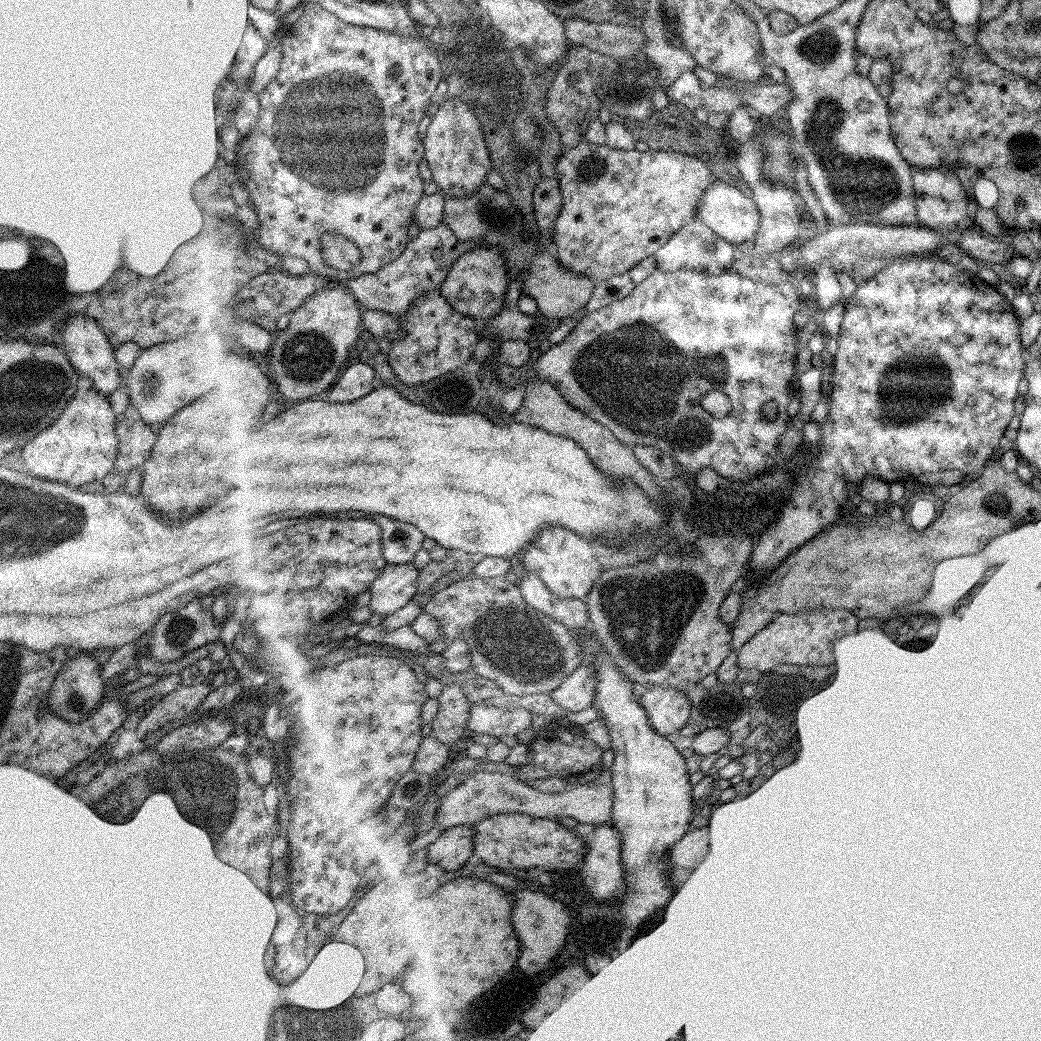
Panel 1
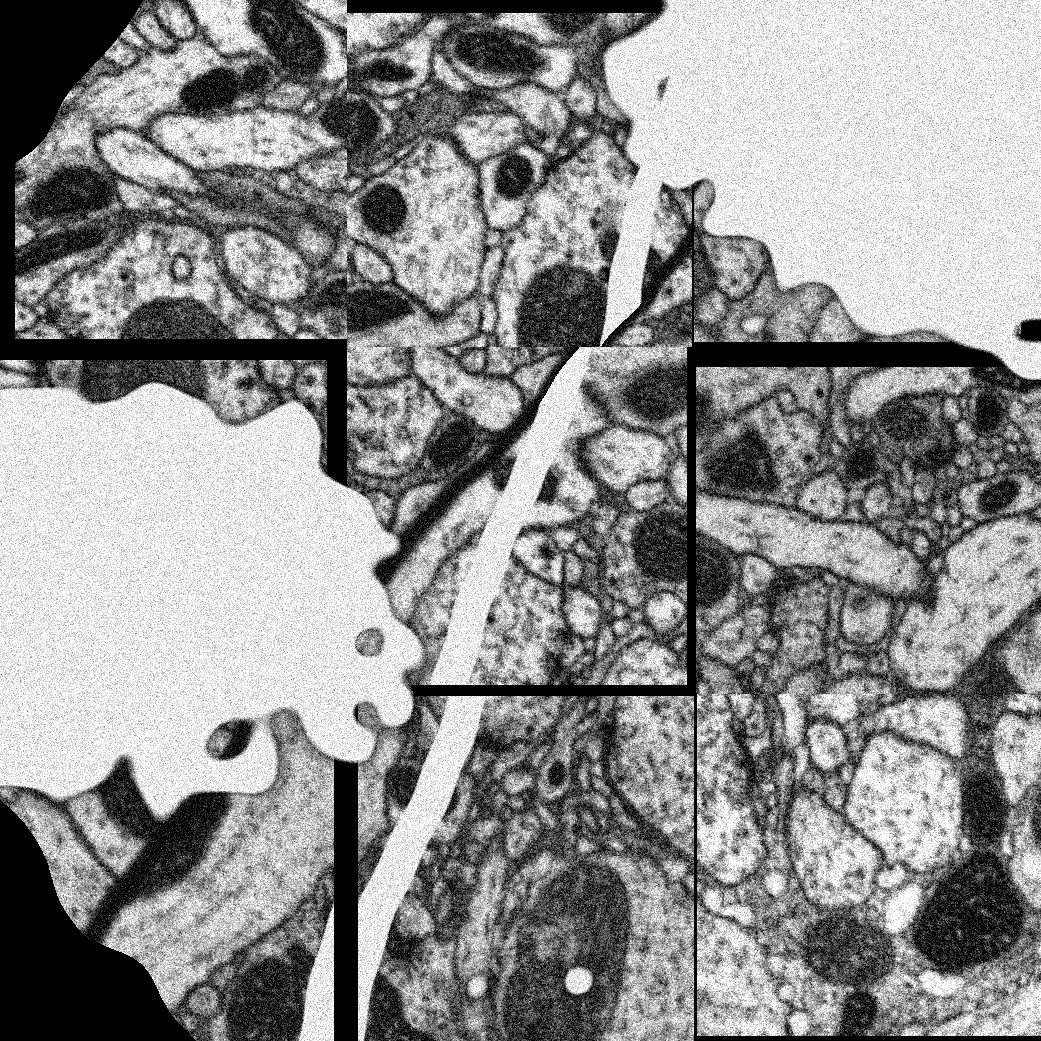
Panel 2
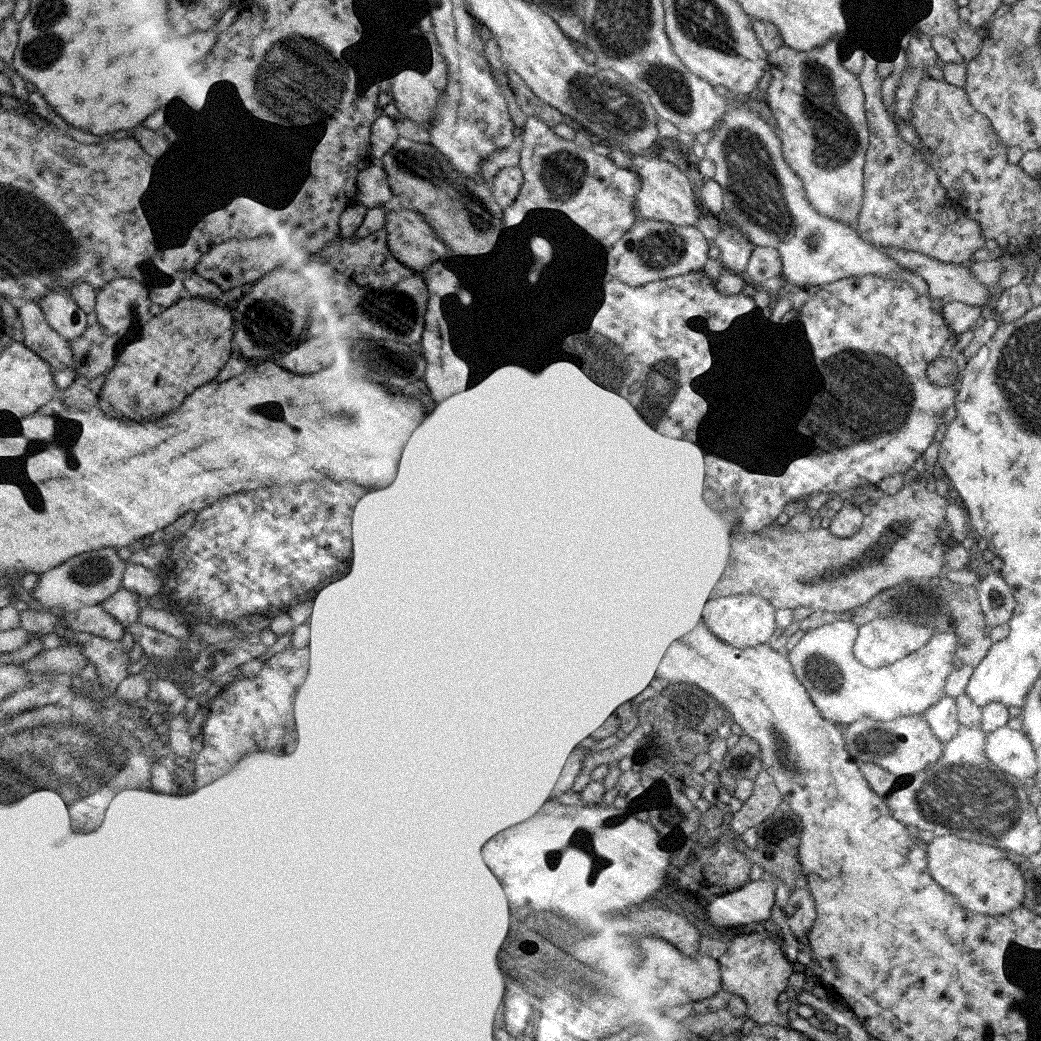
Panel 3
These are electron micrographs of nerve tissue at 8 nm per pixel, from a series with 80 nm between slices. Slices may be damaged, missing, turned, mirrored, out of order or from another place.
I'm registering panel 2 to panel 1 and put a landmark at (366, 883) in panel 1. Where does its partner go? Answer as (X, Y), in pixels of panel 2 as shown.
(774, 811)

